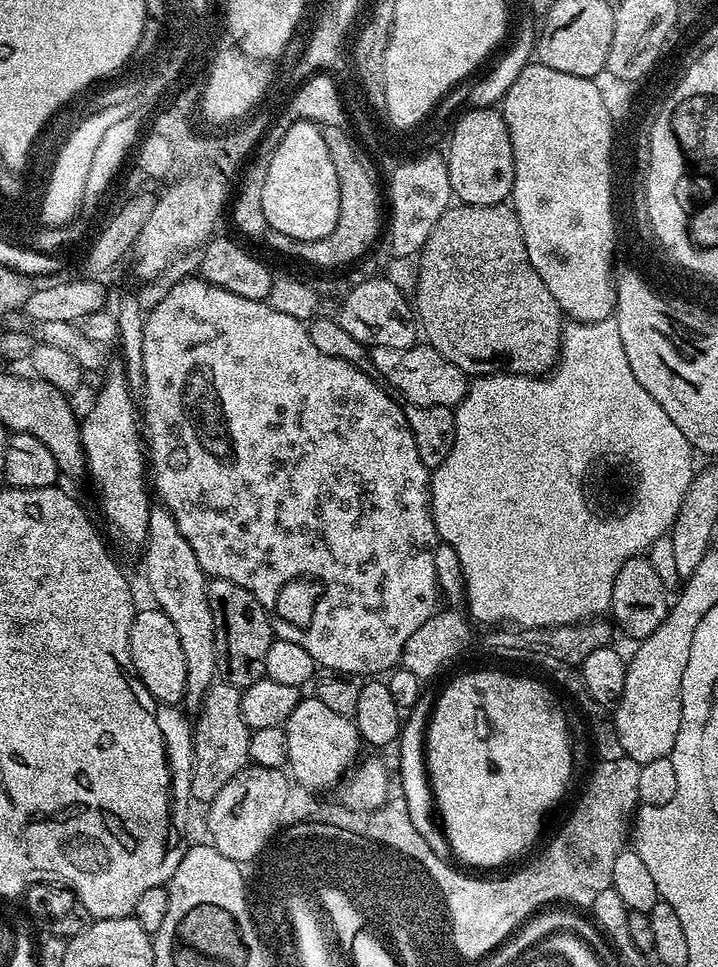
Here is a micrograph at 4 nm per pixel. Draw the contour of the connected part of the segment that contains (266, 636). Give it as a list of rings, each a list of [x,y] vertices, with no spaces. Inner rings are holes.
[[[209,579],[207,585],[210,610],[214,614],[216,671],[223,683],[241,690],[249,688],[254,682],[265,679],[266,653],[274,639],[268,612],[250,590],[234,582]]]

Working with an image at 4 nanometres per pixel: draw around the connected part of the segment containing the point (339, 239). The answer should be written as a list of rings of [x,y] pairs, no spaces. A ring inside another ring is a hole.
[[[330,152],[330,159],[334,162],[334,174],[338,174],[338,226],[334,226],[334,230],[326,238],[321,240],[295,240],[286,234],[278,234],[272,232],[276,237],[276,244],[280,244],[280,249],[288,248],[285,257],[298,258],[305,260],[308,264],[313,264],[316,268],[332,268],[328,270],[340,270],[344,263],[352,264],[359,256],[364,256],[372,248],[372,243],[380,236],[380,200],[382,204],[382,188],[376,185],[376,180],[372,177],[372,172],[363,164],[360,159],[361,153],[344,152],[344,156],[340,156],[340,152]]]

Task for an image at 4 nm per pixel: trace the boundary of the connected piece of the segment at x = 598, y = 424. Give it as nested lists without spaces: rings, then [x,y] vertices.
[[[615,319],[599,320],[593,324],[565,323],[560,358],[551,372],[534,376],[511,376],[502,372],[495,376],[475,377],[454,411],[454,446],[450,446],[446,462],[435,468],[430,476],[432,517],[437,537],[458,554],[462,588],[466,596],[468,592],[467,615],[473,621],[488,624],[486,626],[515,626],[517,629],[560,627],[603,617],[611,606],[611,590],[618,570],[632,556],[647,553],[652,544],[671,533],[694,475],[692,445],[686,442],[686,434],[670,422],[666,410],[662,410],[662,406],[642,390],[638,378],[634,378],[634,370],[630,370],[630,362],[626,362],[626,350],[622,350],[622,338],[618,338]]]

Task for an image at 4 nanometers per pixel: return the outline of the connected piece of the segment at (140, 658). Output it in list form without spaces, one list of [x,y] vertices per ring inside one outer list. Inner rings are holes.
[[[156,606],[141,607],[132,619],[130,626],[130,654],[136,675],[150,690],[150,694],[161,705],[179,705],[186,691],[186,658],[182,655],[182,645],[178,643],[178,634],[174,622]]]

